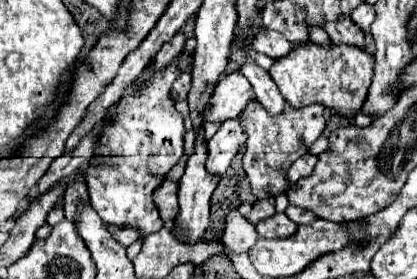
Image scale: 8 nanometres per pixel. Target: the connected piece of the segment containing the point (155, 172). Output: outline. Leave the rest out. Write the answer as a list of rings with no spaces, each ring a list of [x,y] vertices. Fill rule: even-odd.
[[[173,61],[173,65],[157,73],[151,83],[143,85],[139,93],[133,93],[137,83],[133,81],[121,101],[109,109],[113,123],[105,129],[85,177],[91,207],[97,215],[105,223],[113,223],[121,229],[139,229],[139,239],[147,239],[147,235],[163,227],[151,195],[183,155],[183,117],[175,109],[175,103],[169,101],[169,91],[177,77],[179,69],[177,61]]]

